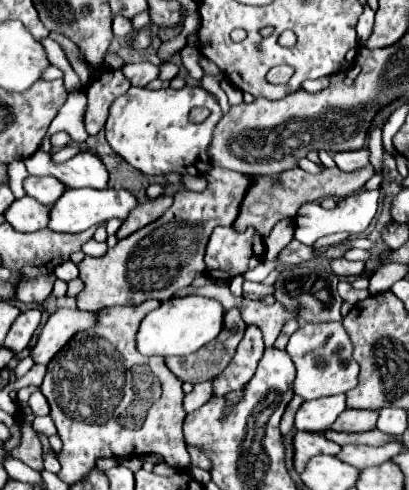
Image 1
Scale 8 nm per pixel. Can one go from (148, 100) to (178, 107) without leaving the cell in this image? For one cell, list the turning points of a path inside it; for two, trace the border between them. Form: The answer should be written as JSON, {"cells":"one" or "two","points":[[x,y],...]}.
{"cells":"one","points":[[163,106]]}

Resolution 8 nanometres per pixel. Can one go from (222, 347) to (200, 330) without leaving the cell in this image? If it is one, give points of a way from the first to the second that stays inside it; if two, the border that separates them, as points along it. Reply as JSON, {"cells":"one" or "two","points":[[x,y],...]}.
{"cells":"two","points":[[165,357],[172,355],[188,356],[199,350],[201,346],[216,340],[224,328],[224,315],[226,311]]}

